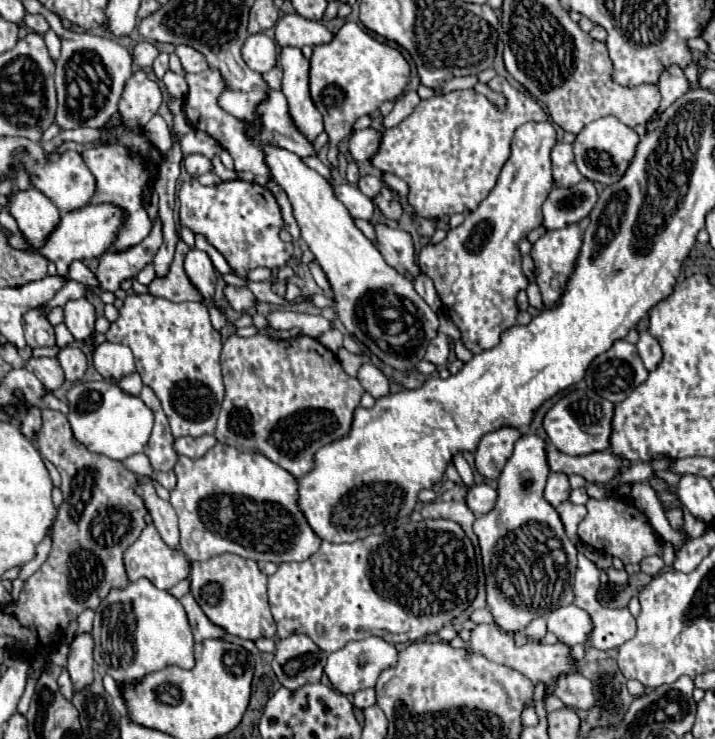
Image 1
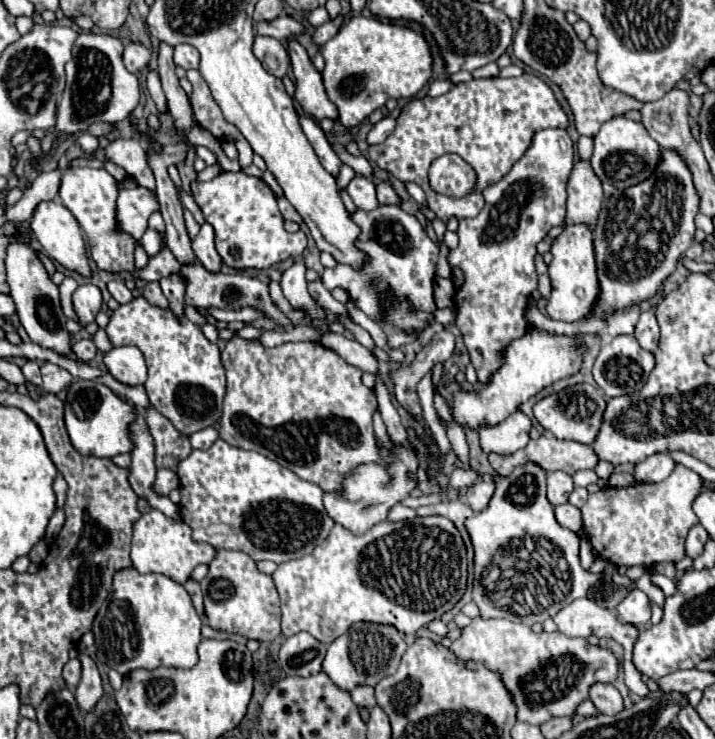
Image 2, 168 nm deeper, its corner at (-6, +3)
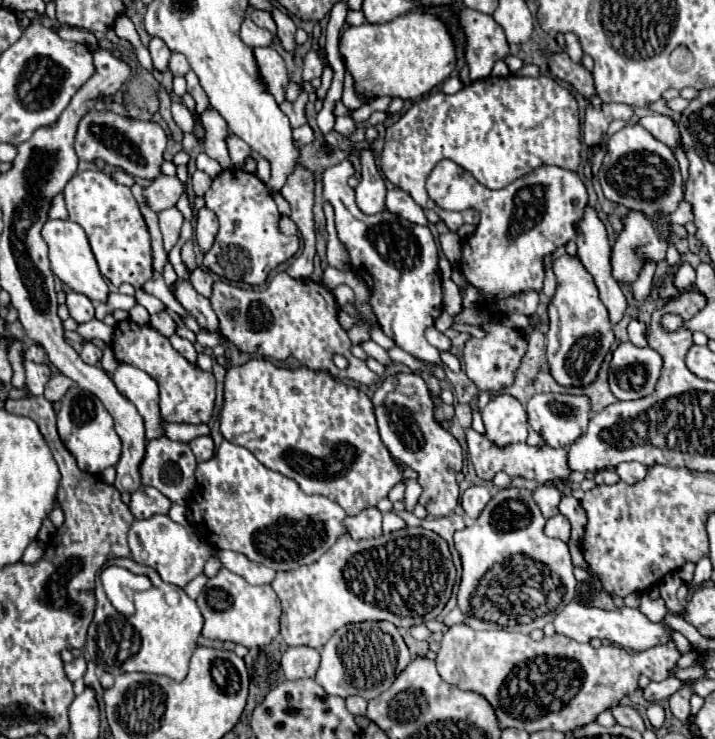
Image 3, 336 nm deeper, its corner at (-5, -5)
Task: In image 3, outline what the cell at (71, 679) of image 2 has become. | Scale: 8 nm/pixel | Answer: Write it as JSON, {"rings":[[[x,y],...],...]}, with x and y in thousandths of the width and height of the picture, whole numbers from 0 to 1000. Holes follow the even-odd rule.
{"rings":[[[117,889],[103,892],[101,897],[92,897],[90,908],[92,908],[92,916],[95,916],[101,924],[109,922],[109,919],[115,919],[115,913],[117,913],[117,908],[120,908],[120,894],[117,894]]]}

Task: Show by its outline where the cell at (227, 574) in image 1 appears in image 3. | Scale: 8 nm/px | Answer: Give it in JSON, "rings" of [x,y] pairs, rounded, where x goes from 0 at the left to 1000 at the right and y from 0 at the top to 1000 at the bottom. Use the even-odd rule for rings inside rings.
{"rings":[[[308,770],[302,781],[288,789],[274,816],[285,835],[283,859],[291,865],[324,867],[347,878],[366,878],[392,854],[392,813],[383,797],[378,792],[350,792],[341,781],[319,770]]]}

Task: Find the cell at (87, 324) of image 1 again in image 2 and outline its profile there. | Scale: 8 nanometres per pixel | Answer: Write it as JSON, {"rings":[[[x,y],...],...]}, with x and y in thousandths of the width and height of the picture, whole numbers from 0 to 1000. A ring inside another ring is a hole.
{"rings":[[[127,383],[110,386],[102,396],[102,415],[116,440],[133,434],[133,426],[141,421],[141,394]]]}

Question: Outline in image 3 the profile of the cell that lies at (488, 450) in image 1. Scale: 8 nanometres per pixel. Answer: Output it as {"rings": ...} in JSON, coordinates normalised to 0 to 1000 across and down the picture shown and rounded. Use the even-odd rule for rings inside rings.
{"rings":[[[694,535],[674,556],[680,594],[697,605],[730,599],[738,591],[733,551],[713,535]]]}

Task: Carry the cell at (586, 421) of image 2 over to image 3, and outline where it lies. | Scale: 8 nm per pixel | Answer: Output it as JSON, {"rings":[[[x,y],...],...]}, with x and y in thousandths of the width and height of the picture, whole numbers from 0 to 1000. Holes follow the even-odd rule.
{"rings":[[[747,535],[738,548],[738,572],[741,578],[769,602],[769,605],[797,605],[806,591],[817,589],[817,581],[825,570],[825,540],[820,535]]]}

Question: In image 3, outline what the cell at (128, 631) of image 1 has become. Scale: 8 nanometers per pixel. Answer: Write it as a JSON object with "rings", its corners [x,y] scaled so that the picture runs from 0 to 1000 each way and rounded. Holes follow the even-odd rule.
{"rings":[[[157,756],[151,765],[165,765],[187,778],[204,778],[213,786],[213,794],[199,802],[187,802],[187,819],[190,829],[176,835],[168,832],[157,816],[151,813],[148,802],[134,802],[137,821],[131,840],[123,854],[123,870],[120,870],[120,892],[129,894],[134,903],[145,905],[154,913],[168,913],[168,911],[218,911],[218,913],[232,913],[243,922],[257,922],[263,911],[263,897],[277,876],[274,867],[283,854],[283,832],[277,819],[246,792],[229,789],[215,770],[204,765],[193,765],[185,756]]]}

